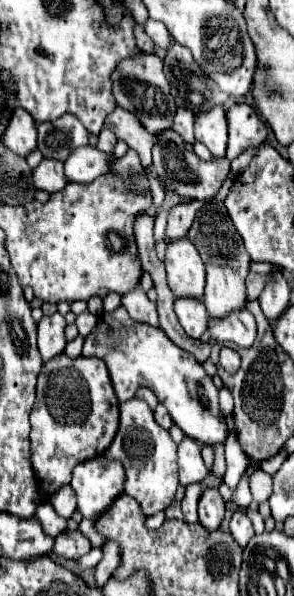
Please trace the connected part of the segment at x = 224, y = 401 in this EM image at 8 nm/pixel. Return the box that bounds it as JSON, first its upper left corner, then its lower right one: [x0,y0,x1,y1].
[219,388,233,420]

